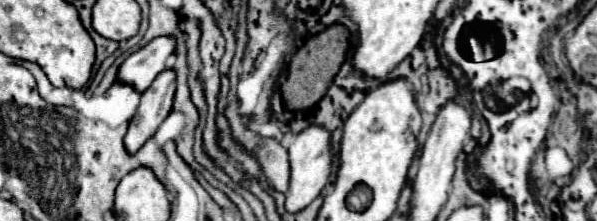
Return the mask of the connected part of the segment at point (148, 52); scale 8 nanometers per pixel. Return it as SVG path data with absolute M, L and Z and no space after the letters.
M155 38L145 48L133 52L125 62L119 66L115 74L115 82L131 86L135 92L143 94L155 76L163 72L167 58L175 50L175 38Z

